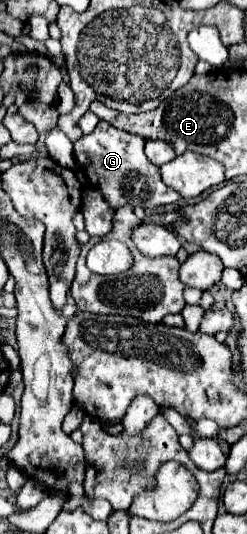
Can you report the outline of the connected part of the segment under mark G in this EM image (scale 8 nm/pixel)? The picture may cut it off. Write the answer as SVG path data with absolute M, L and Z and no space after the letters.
M103 120L89 136L83 136L81 140L75 142L75 160L79 168L87 174L91 186L97 186L105 194L107 202L113 208L121 206L155 208L181 200L181 196L175 190L169 190L163 184L159 168L147 160L143 144L145 140L141 136L119 130Z

